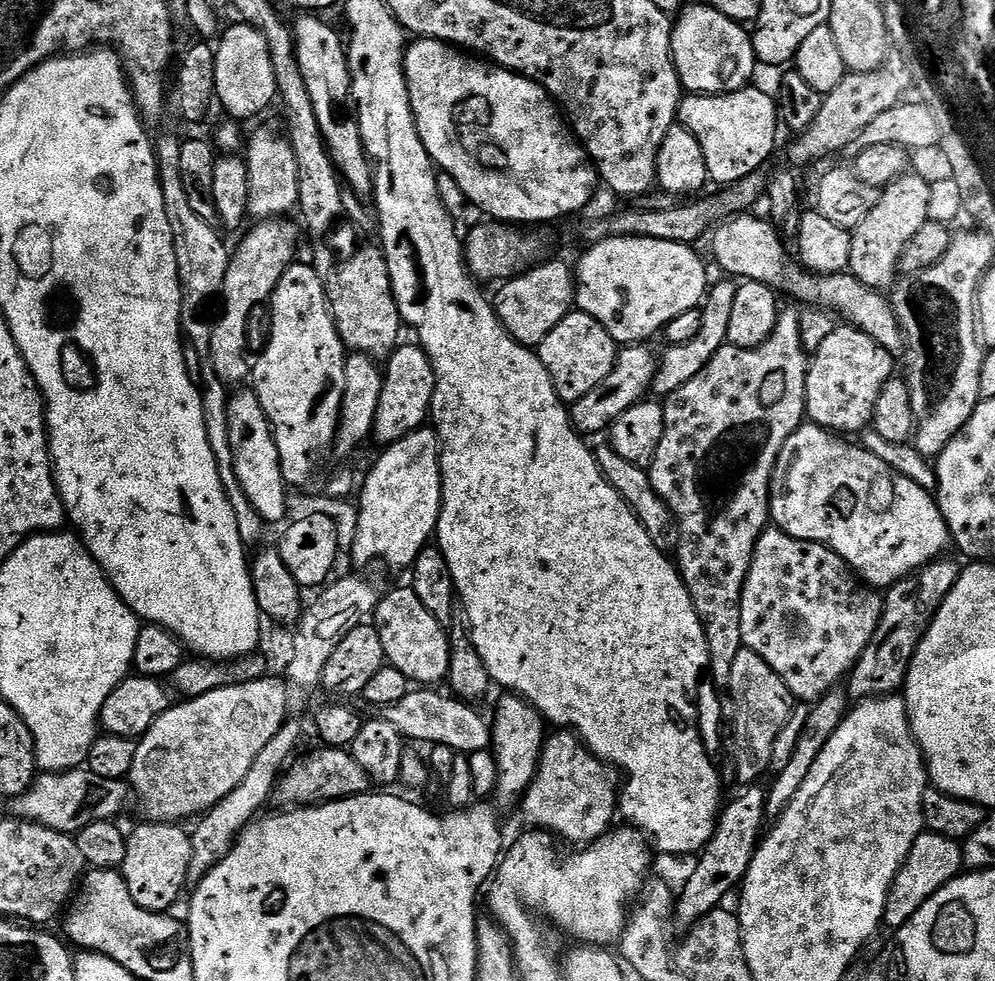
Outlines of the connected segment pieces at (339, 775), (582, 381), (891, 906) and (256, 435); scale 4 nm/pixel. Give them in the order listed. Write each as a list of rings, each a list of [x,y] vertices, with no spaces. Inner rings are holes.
[[[317,747],[317,752],[309,754],[305,760],[289,763],[276,782],[271,799],[280,803],[280,806],[311,806],[314,804],[329,804],[332,800],[349,800],[351,796],[363,796],[373,787],[371,778],[358,762],[354,762],[351,751],[342,748]]]
[[[573,310],[564,316],[562,322],[558,322],[558,326],[554,326],[554,330],[550,330],[550,334],[546,334],[546,338],[538,345],[538,355],[542,366],[546,366],[554,390],[568,406],[582,398],[583,395],[589,394],[590,390],[594,390],[604,378],[611,374],[615,368],[617,353],[616,340],[610,338],[608,331],[597,320],[590,318],[590,314],[579,310]]]
[[[927,830],[921,832],[914,846],[910,846],[910,854],[906,854],[902,862],[902,870],[898,870],[890,886],[890,894],[884,911],[884,924],[887,927],[890,926],[889,929],[895,930],[906,922],[910,922],[914,914],[918,914],[920,907],[931,896],[938,894],[942,886],[946,886],[951,880],[961,875],[964,867],[964,849],[961,841],[951,840],[942,834],[934,834]]]
[[[244,390],[233,391],[228,401],[229,440],[234,470],[257,514],[269,525],[276,524],[288,512],[289,489],[284,482],[278,446],[272,437],[272,423],[266,418],[266,410],[262,410],[262,402],[258,402],[255,391],[240,391]]]

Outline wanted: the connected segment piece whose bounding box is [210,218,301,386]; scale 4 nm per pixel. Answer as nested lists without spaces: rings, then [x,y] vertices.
[[[273,218],[270,220],[259,221],[259,223],[255,225],[257,228],[252,229],[249,232],[248,237],[246,237],[245,240],[242,241],[241,244],[237,246],[237,248],[234,248],[234,251],[231,253],[231,260],[229,262],[229,270],[226,272],[224,289],[222,291],[222,299],[224,298],[224,317],[222,317],[220,321],[218,322],[215,321],[215,323],[212,324],[212,337],[210,338],[210,354],[211,354],[213,366],[217,370],[218,378],[224,380],[224,382],[228,386],[243,385],[240,383],[242,383],[243,380],[247,381],[249,377],[251,377],[253,365],[250,363],[250,356],[248,360],[248,319],[251,318],[252,311],[254,311],[255,308],[258,307],[259,304],[263,302],[263,300],[265,303],[265,301],[267,301],[269,297],[271,297],[272,291],[275,290],[275,288],[278,286],[278,282],[282,278],[282,274],[297,259],[296,239],[299,238],[301,229],[299,227],[297,227],[298,229],[296,229],[295,226],[292,225],[290,221],[291,219],[288,219],[288,218]]]

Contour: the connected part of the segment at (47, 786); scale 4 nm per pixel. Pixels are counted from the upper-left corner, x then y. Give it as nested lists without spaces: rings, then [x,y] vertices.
[[[88,767],[71,768],[69,772],[53,772],[37,775],[36,781],[26,794],[11,797],[11,815],[18,820],[41,824],[50,830],[75,834],[81,832],[90,822],[115,821],[116,815],[130,800],[130,788],[124,780],[98,778]]]

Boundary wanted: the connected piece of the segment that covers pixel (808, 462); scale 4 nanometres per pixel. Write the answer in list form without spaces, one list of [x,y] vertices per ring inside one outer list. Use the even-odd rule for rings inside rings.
[[[811,422],[801,424],[797,432],[790,434],[790,438],[786,438],[786,442],[778,454],[776,473],[772,476],[772,485],[768,495],[770,520],[775,527],[781,528],[786,534],[790,534],[790,538],[826,545],[830,550],[834,550],[834,554],[841,556],[849,568],[865,584],[877,590],[887,590],[893,584],[897,584],[902,578],[906,578],[910,573],[916,572],[920,568],[925,568],[927,564],[932,563],[934,560],[941,559],[947,553],[944,551],[950,548],[952,544],[952,535],[946,526],[946,518],[942,514],[940,505],[936,503],[936,497],[933,493],[928,492],[922,486],[918,486],[918,482],[910,482],[910,478],[898,474],[898,470],[886,466],[886,462],[882,462],[882,458],[874,458],[874,454],[870,454],[859,443],[847,444],[844,440],[847,439],[841,438],[837,433],[830,432],[826,428],[820,428],[817,424]]]

